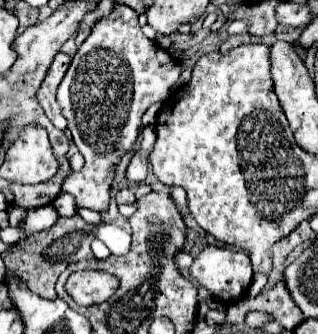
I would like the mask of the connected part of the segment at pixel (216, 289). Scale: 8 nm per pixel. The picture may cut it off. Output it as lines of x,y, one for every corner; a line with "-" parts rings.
208,245
194,259
194,263
190,267
190,275
198,285
204,285
212,293
212,297
230,303
230,301
236,301
246,295
250,281
252,281
252,263
250,263
250,257
242,251

